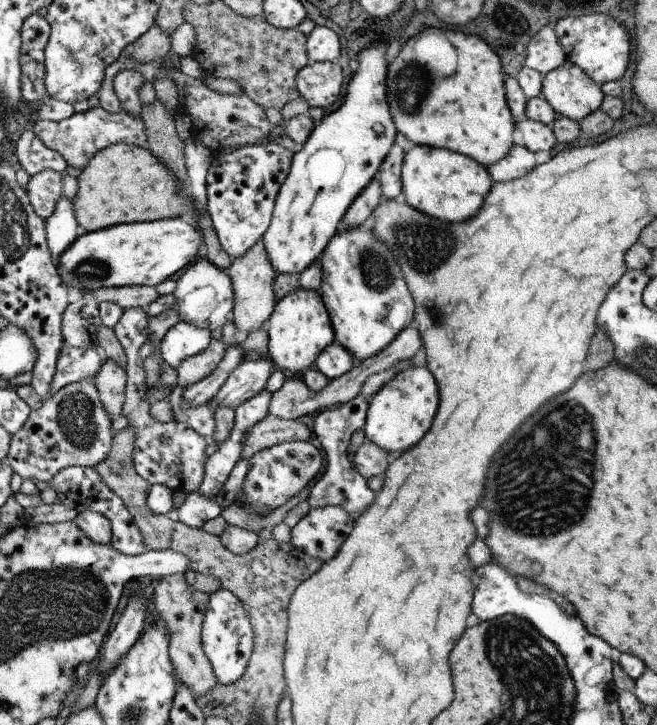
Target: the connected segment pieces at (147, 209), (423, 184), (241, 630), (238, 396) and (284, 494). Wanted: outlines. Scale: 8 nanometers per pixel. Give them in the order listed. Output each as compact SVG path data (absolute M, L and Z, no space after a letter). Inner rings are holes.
M124 143L110 145L93 157L89 166L76 174L78 191L72 200L74 218L86 232L94 232L124 223L157 221L163 218L181 217L183 214L196 214L192 199L178 192L178 178L150 152L141 146Z
M415 145L406 152L401 168L402 192L406 202L430 218L444 223L466 222L478 214L493 180L487 167L478 161L446 148Z
M220 589L209 594L201 632L202 646L220 684L236 682L246 670L254 648L253 628L244 604L229 590Z
M260 356L254 361L242 361L242 364L226 378L226 384L207 405L210 405L212 410L218 406L230 406L234 409L242 406L244 402L265 390L266 382L275 371L275 366L270 356L266 358Z
M292 441L283 442L270 448L265 448L256 452L250 457L250 470L243 480L244 500L248 502L248 506L258 512L258 514L270 514L272 510L286 504L292 496L296 496L300 490L310 486L310 482L320 474L322 468L322 454L312 441Z

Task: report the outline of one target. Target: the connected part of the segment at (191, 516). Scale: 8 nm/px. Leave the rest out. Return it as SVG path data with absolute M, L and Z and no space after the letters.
M194 490L186 496L176 514L179 520L188 526L202 529L204 522L220 517L222 510L220 504L216 504L215 498L206 498L200 494L200 490Z

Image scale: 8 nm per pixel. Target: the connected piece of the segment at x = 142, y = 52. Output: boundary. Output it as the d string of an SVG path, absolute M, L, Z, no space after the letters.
M154 24L136 42L126 46L121 56L150 64L154 60L162 60L170 54L169 36L158 24Z

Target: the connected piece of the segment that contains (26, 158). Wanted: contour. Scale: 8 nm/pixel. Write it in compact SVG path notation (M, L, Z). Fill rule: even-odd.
M26 125L17 141L15 154L18 156L21 168L24 168L30 177L36 176L44 170L56 170L63 174L69 171L64 156L60 152L48 148Z

